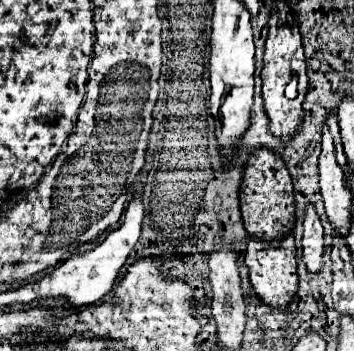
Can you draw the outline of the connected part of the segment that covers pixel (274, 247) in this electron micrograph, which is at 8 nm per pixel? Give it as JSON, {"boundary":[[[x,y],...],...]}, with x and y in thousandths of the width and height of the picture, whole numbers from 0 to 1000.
{"boundary":[[[814,670],[808,687],[785,692],[751,692],[751,687],[729,687],[729,681],[706,681],[701,687],[701,715],[689,726],[689,749],[701,755],[706,772],[706,806],[729,840],[729,852],[740,863],[751,863],[768,886],[802,886],[836,829],[842,829],[842,778],[836,778],[836,698],[831,698],[831,675]]]}

